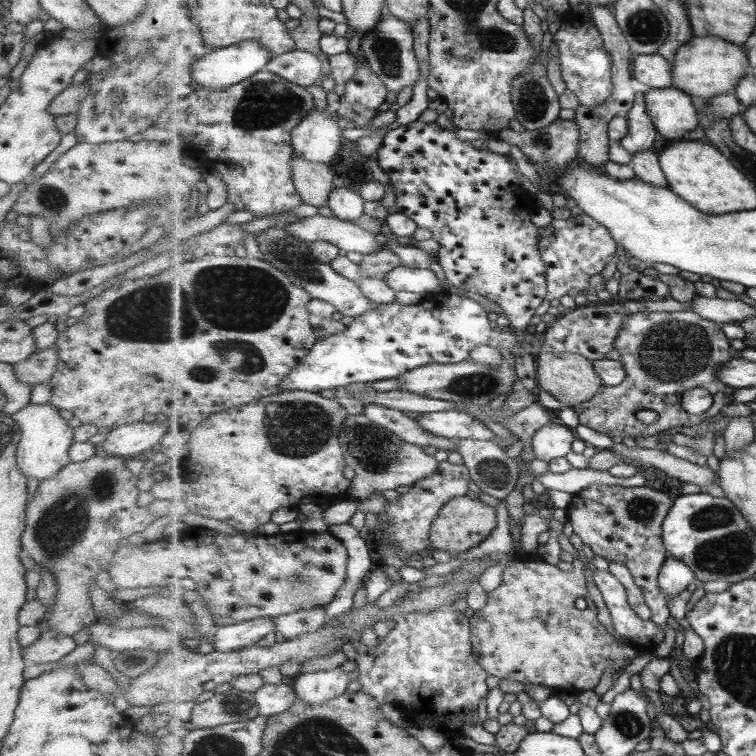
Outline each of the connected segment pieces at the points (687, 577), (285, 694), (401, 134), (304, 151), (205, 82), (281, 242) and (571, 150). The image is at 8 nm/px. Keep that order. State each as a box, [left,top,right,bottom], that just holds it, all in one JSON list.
[[660,557,697,598],[256,684,298,717],[377,120,549,333],[293,108,344,165],[193,40,273,89],[256,226,372,320],[498,118,583,176]]

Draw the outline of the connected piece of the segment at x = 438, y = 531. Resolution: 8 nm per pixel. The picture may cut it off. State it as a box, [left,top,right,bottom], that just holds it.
[431,496,499,557]

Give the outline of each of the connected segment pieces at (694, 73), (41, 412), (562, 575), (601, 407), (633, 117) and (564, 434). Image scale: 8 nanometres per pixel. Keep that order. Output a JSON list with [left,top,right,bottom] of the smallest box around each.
[[674,36,751,99],[13,402,75,482],[471,559,641,694],[574,310,736,437],[621,92,658,154],[534,422,577,462]]

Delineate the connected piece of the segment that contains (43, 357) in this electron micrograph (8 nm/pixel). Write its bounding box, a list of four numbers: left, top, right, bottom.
[13,344,59,386]

